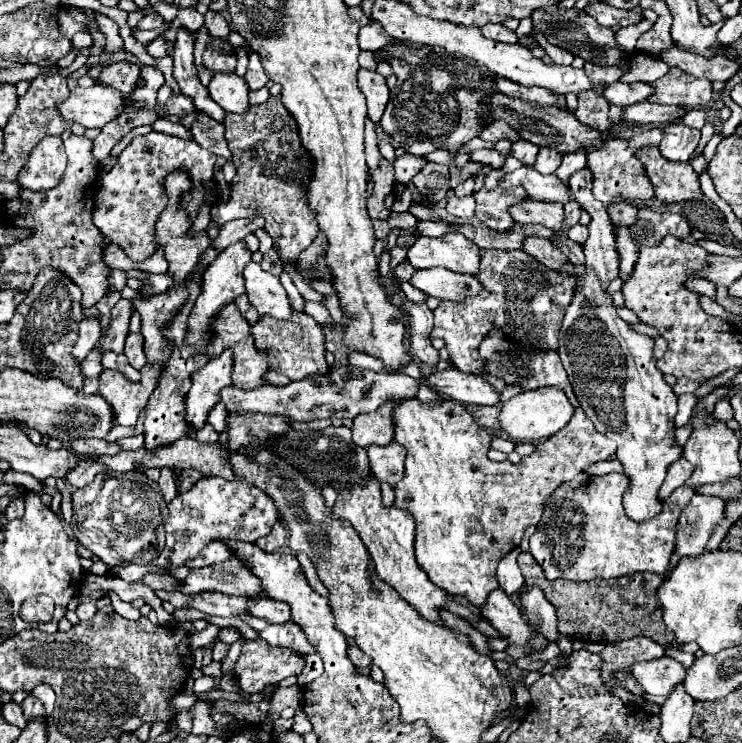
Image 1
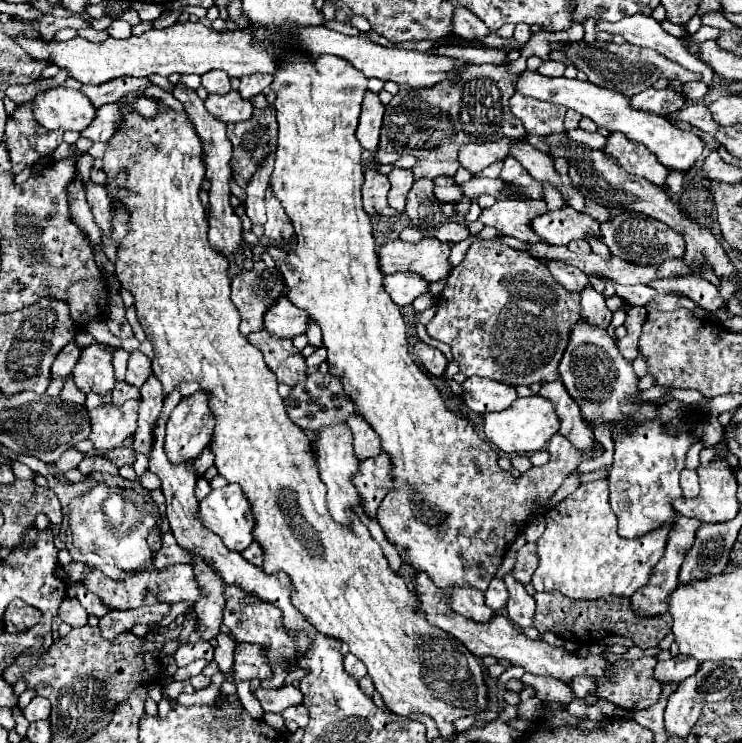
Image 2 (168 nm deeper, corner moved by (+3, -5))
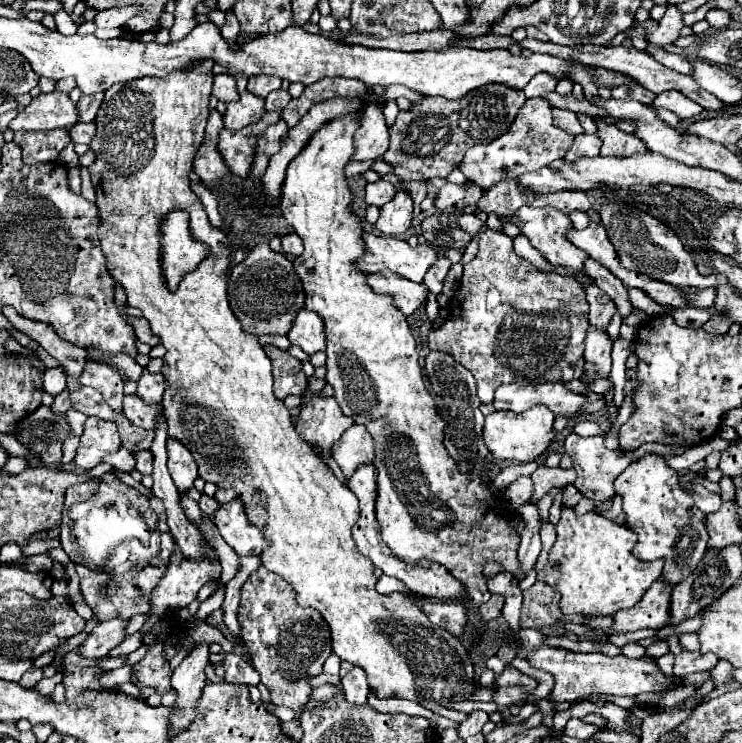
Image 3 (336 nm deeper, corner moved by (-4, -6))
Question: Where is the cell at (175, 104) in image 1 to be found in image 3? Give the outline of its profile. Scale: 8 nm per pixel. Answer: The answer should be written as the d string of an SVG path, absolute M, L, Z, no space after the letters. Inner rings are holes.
M79 122L77 126L73 126L71 128L71 142L85 142L85 144L89 144L91 142L91 138L95 136L95 124L93 122L89 122L89 124L83 124L83 122Z

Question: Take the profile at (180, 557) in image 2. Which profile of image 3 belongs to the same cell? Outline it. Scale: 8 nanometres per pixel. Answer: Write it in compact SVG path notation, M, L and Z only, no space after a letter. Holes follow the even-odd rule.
M169 532L161 534L161 554L159 554L159 558L161 558L161 562L163 562L163 564L169 560L169 556L171 556L171 550L173 550L173 548L175 548L175 540L173 540L173 536L171 536Z

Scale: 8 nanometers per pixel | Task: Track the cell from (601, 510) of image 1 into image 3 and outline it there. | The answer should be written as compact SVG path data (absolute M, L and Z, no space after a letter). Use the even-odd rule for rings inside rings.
M565 508L557 522L557 542L549 552L545 568L537 572L537 580L559 590L559 608L563 616L611 616L621 608L633 608L647 588L659 578L663 568L663 562L637 560L631 554L633 546L633 530L593 512L575 516L571 508Z

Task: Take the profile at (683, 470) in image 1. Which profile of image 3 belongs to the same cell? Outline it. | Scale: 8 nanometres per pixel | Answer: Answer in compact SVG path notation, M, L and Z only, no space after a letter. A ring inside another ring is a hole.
M705 488L693 490L693 500L695 500L695 506L697 506L705 516L721 508L721 496L719 496L719 494L713 494L713 492L705 490Z

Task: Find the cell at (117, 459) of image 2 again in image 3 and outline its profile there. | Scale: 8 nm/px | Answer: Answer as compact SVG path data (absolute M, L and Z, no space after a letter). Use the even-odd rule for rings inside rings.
M149 450L135 452L135 460L137 460L137 470L141 474L151 474L153 472L153 454Z

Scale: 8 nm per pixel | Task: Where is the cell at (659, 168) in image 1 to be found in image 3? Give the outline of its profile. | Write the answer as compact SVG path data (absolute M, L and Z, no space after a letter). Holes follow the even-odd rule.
M595 120L597 136L603 142L601 156L631 156L635 152L645 152L643 142L633 134L623 134L617 126L605 124L603 120Z

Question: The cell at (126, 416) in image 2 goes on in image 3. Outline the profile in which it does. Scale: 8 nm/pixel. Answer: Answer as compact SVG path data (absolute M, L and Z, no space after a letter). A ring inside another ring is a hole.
M87 418L85 430L81 434L81 442L75 454L75 466L79 470L91 470L103 462L103 456L109 452L117 452L121 448L121 440L117 434L117 426L113 422L101 418Z

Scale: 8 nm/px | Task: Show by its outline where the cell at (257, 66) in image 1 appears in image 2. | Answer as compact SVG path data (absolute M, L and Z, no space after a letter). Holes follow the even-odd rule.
M254 73L254 75L246 75L240 79L240 95L244 99L252 99L254 95L258 93L264 93L270 85L272 77L270 75L264 75L264 73Z

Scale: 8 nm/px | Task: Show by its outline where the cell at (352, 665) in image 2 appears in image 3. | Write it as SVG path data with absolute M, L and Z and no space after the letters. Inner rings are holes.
M355 666L345 678L343 678L343 692L345 700L349 704L365 704L369 696L369 686L367 686L367 676L359 666Z

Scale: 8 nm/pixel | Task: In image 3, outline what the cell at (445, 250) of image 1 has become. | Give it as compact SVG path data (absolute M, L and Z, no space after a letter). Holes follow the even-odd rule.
M363 232L361 238L365 254L355 260L355 268L365 274L375 274L387 268L411 282L423 282L425 272L437 258L433 248L423 244L409 246L405 240L395 236L375 236Z

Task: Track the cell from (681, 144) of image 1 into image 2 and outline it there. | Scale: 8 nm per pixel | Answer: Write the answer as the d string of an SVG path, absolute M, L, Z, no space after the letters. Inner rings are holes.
M524 69L522 73L516 75L514 89L516 89L516 93L520 93L520 95L534 97L534 99L540 99L540 101L552 101L552 103L564 105L564 107L568 107L568 109L574 109L574 111L578 111L580 115L592 119L598 127L608 129L610 133L612 133L612 131L622 131L628 139L646 145L646 147L656 155L656 159L658 159L662 165L666 165L668 169L688 171L688 169L698 161L698 157L702 155L704 143L702 143L702 139L700 139L698 135L694 135L692 131L682 131L682 129L678 129L676 125L668 123L668 119L662 117L662 115L654 115L654 113L648 113L648 111L630 109L626 95L616 93L616 91L612 91L612 89L604 89L604 87L592 85L590 81L568 79L568 77L546 77L546 75L540 75L540 73L536 73L536 71Z

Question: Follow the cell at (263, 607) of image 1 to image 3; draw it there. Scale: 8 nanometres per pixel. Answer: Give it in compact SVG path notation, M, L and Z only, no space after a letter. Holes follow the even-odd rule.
M263 566L241 588L239 624L245 646L253 656L251 662L271 694L271 702L301 714L303 706L311 700L313 686L309 680L323 672L323 662L333 652L329 624L317 610L301 608L295 600L293 586Z

